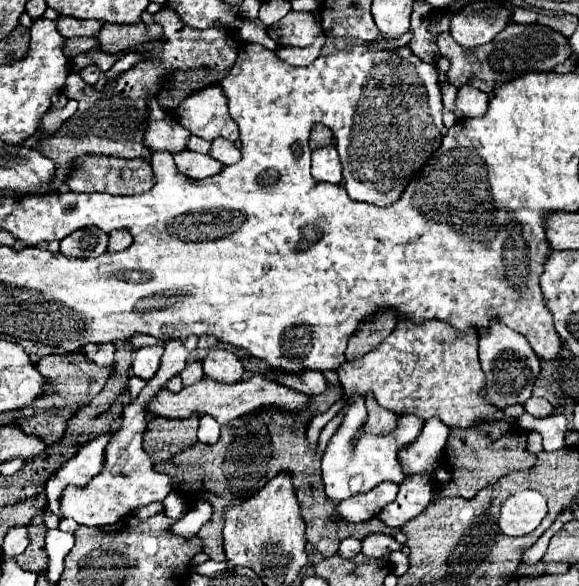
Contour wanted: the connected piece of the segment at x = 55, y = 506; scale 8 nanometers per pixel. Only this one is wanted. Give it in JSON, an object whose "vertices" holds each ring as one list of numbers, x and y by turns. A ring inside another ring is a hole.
{"vertices":[[107,434,95,436,85,446,79,448,75,456,71,456,67,462,57,468,51,478,47,480,47,508,59,516,59,494,63,492,63,486,85,486,99,470,103,468,103,450,107,444]]}

